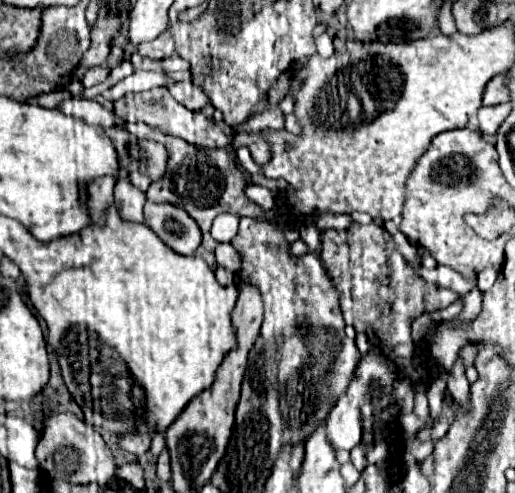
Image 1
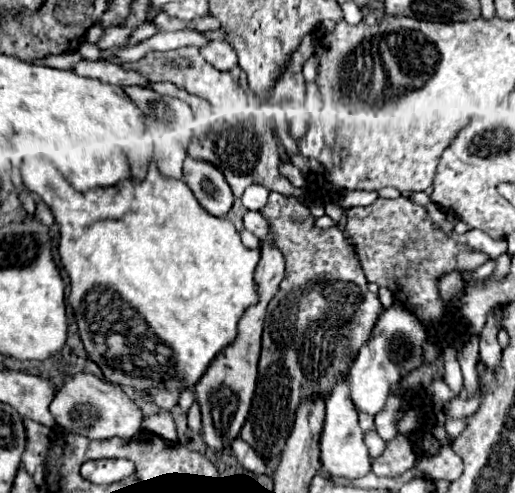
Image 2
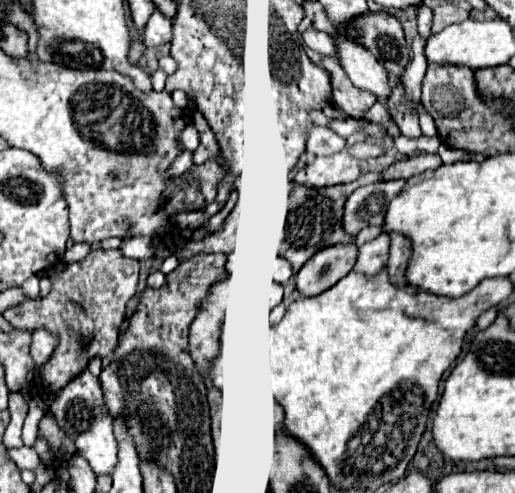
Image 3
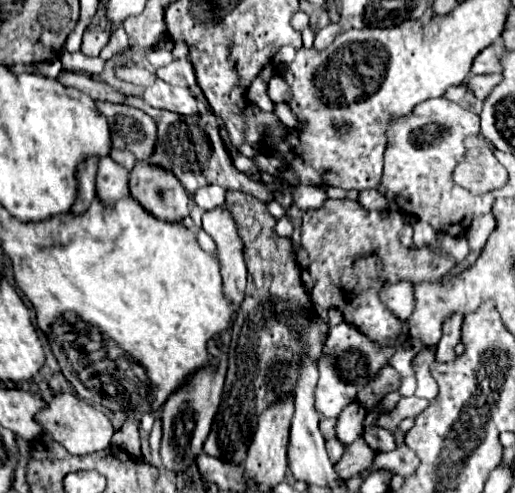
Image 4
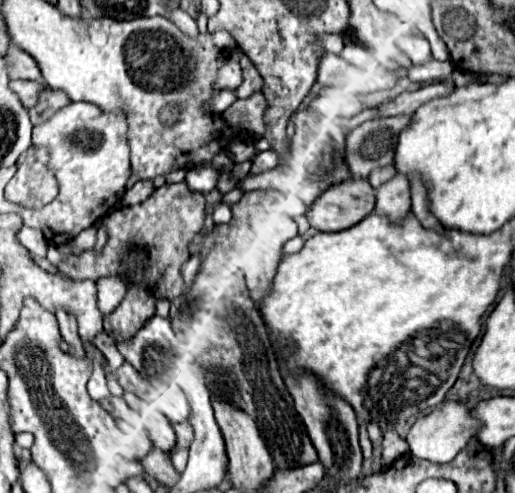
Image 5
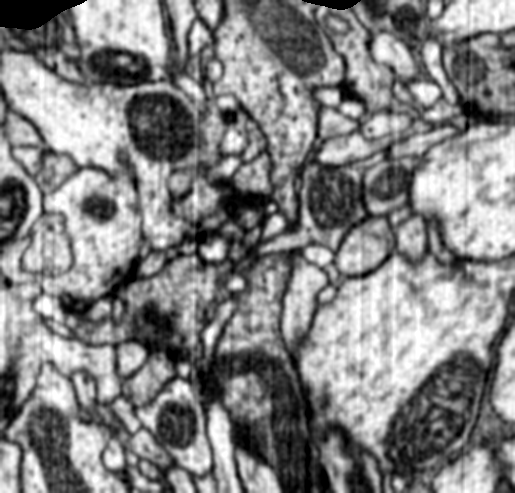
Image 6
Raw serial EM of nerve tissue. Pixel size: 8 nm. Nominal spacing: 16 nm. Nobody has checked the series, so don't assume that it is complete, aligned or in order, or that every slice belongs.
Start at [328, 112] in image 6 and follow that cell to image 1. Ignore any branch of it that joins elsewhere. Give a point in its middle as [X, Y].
[193, 98]

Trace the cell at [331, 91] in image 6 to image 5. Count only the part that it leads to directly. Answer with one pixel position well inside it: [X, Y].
[333, 43]

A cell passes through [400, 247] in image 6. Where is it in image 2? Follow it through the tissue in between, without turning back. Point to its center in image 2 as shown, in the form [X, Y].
[169, 156]

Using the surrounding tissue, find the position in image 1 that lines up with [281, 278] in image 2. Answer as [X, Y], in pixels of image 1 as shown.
[261, 321]

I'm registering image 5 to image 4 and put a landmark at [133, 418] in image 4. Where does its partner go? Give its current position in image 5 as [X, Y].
[386, 425]

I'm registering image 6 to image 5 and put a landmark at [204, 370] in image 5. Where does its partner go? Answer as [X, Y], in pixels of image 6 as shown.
[233, 423]

